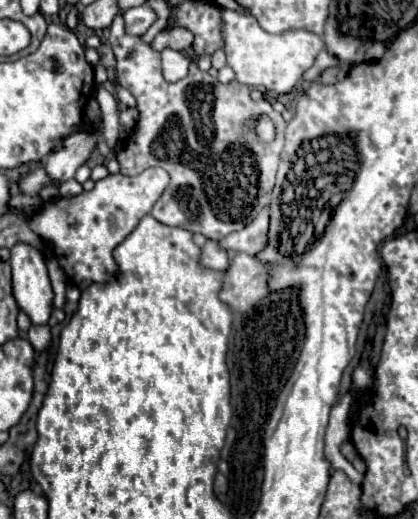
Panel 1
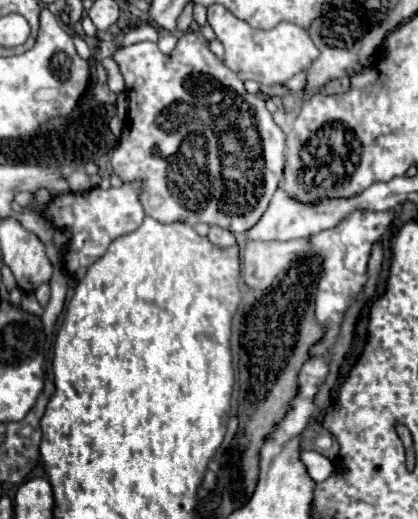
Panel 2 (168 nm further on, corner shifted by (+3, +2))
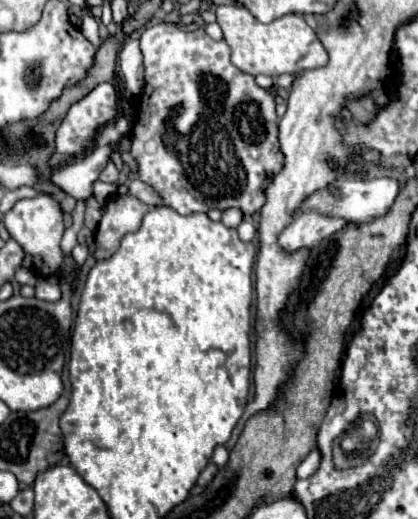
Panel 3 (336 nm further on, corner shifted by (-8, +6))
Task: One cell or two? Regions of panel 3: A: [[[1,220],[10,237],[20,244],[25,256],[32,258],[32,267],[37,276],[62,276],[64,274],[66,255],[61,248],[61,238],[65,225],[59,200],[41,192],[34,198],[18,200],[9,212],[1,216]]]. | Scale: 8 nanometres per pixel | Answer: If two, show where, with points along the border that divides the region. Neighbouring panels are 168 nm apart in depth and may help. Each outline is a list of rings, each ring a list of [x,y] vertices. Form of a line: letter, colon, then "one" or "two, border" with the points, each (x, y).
A: one

